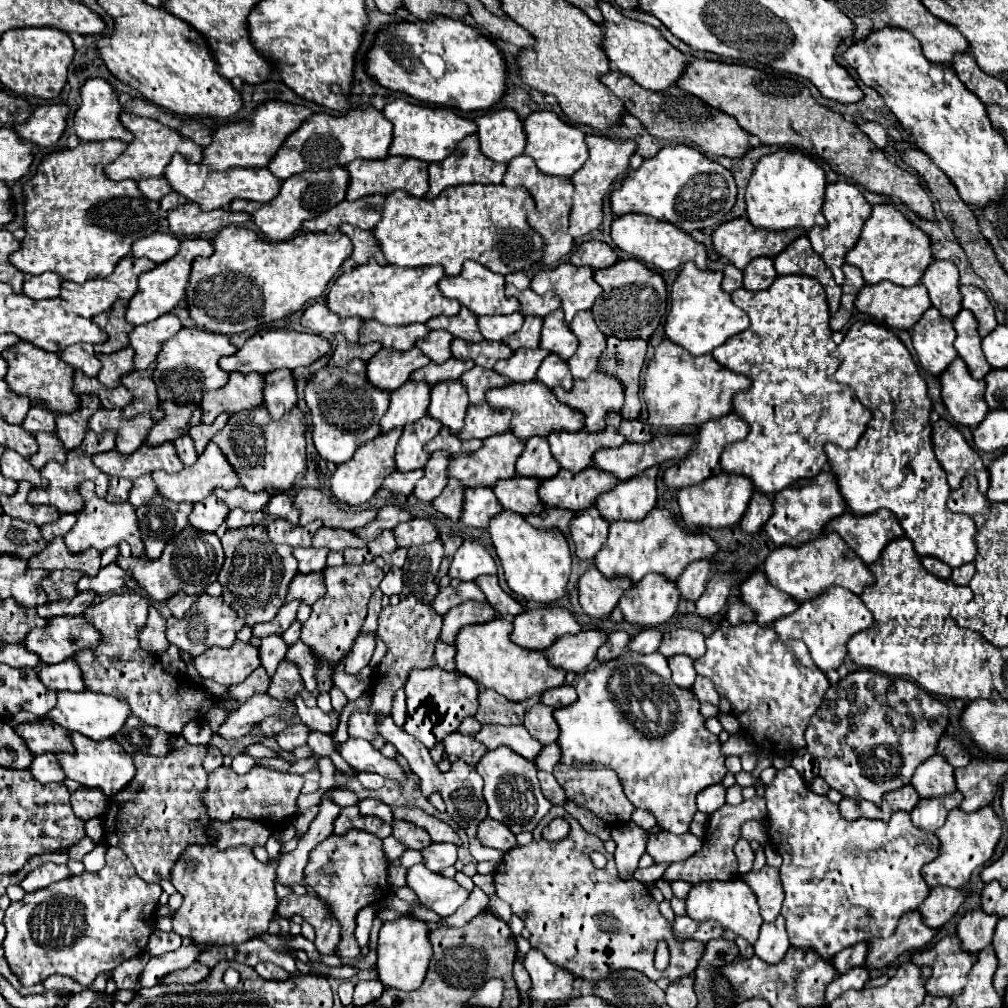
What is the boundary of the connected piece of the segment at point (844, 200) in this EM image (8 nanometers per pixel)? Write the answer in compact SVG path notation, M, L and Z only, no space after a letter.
M835 182L835 184L827 184L827 192L825 192L825 206L823 206L823 214L827 218L827 226L825 228L811 228L809 230L809 240L813 250L825 260L827 268L833 272L833 278L837 284L843 282L843 270L841 266L845 264L845 254L857 244L861 228L865 224L865 220L871 216L871 204L865 200L865 196L859 192L859 188L851 182Z

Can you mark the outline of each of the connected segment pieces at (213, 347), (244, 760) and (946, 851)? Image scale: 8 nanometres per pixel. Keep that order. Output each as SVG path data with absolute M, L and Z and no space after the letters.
M181 328L171 340L167 340L157 356L157 368L153 380L161 400L171 400L177 404L201 404L207 390L217 390L227 384L229 374L219 368L219 358L231 356L237 346L225 334L203 332L201 328Z
M239 754L239 756L235 756L233 758L233 770L237 772L237 774L245 774L245 772L249 772L249 768L253 768L257 762L255 762L255 758L251 758L251 756L247 756L247 754Z
M985 806L977 812L963 812L959 808L953 808L947 816L947 822L937 830L937 838L941 840L939 856L923 866L923 878L929 884L929 888L935 886L949 886L949 888L963 888L969 882L969 876L975 868L983 866L995 852L995 846L1003 834L1001 820L993 812L991 806Z

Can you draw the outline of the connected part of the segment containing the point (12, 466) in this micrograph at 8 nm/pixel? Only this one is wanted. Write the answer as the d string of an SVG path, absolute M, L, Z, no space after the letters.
M5 450L3 458L1 458L1 474L5 478L13 478L17 482L29 480L37 488L45 486L45 478L41 476L41 472L35 470L27 458L23 458L21 454L17 454L13 450Z

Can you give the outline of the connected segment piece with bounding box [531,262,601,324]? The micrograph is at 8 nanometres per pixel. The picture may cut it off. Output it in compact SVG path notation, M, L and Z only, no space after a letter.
M569 262L537 272L531 288L537 294L545 294L547 290L557 292L567 324L577 312L589 310L595 298L601 294L601 286L593 280L593 270L589 266L573 266Z

